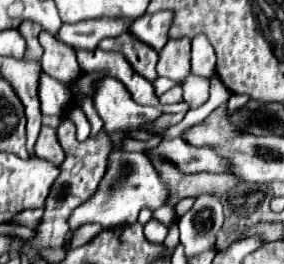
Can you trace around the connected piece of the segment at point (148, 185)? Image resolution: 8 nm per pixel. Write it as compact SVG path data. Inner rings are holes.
M113 150L109 158L109 168L105 172L105 178L101 180L97 192L79 208L75 208L69 216L69 228L71 232L77 230L83 224L99 222L105 228L113 228L117 224L131 224L137 220L137 214L141 208L159 208L167 200L167 188L157 176L153 164L143 152L121 152Z

